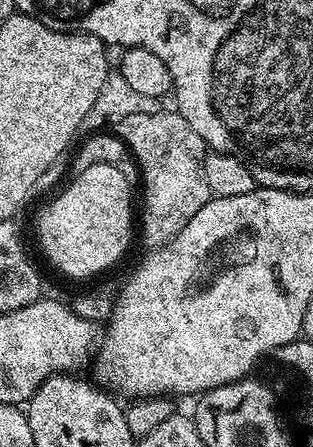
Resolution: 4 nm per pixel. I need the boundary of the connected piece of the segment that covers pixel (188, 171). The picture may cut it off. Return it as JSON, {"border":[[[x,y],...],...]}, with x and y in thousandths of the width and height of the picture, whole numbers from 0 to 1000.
{"border":[[[514,246],[492,255],[415,255],[415,264],[390,264],[364,282],[367,302],[399,322],[419,340],[431,374],[447,380],[444,409],[460,412],[460,459],[441,465],[441,519],[460,526],[463,557],[495,559],[518,548],[537,546],[658,461],[665,447],[681,445],[674,425],[658,416],[652,396],[652,351],[658,324],[633,300],[559,246]]]}

